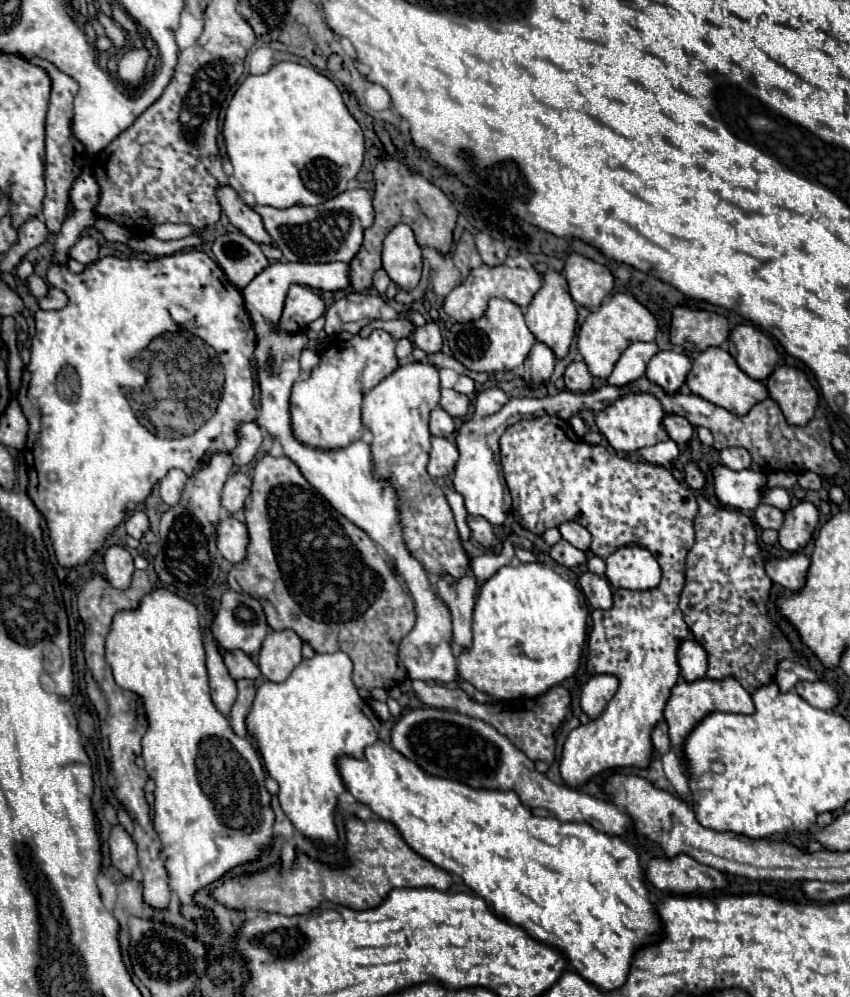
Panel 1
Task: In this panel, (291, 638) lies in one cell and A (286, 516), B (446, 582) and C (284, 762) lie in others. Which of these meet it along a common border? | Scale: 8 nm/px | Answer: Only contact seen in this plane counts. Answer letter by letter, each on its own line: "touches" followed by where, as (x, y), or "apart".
A: touches (294, 632)
B: apart
C: touches (286, 677)

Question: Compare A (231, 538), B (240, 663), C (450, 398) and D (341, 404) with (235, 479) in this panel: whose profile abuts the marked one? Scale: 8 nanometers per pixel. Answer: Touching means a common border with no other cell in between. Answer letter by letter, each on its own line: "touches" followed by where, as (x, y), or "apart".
A: touches (231, 514)
B: apart
C: apart
D: apart

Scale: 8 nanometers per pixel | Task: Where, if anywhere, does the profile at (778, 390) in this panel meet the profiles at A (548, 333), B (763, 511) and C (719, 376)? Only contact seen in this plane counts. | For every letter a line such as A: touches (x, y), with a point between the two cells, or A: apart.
A: apart
B: apart
C: touches (766, 388)

